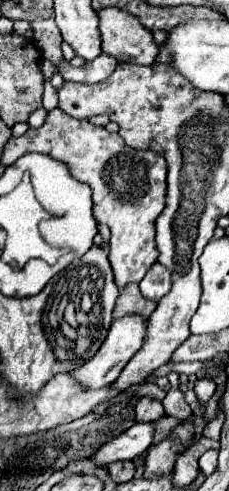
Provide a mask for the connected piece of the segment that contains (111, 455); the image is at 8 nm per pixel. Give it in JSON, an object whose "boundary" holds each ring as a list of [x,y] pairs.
{"boundary":[[[135,423],[123,435],[101,445],[89,457],[89,461],[97,467],[105,467],[113,461],[125,461],[125,459],[133,461],[151,445],[151,441],[153,441],[153,423]]]}

